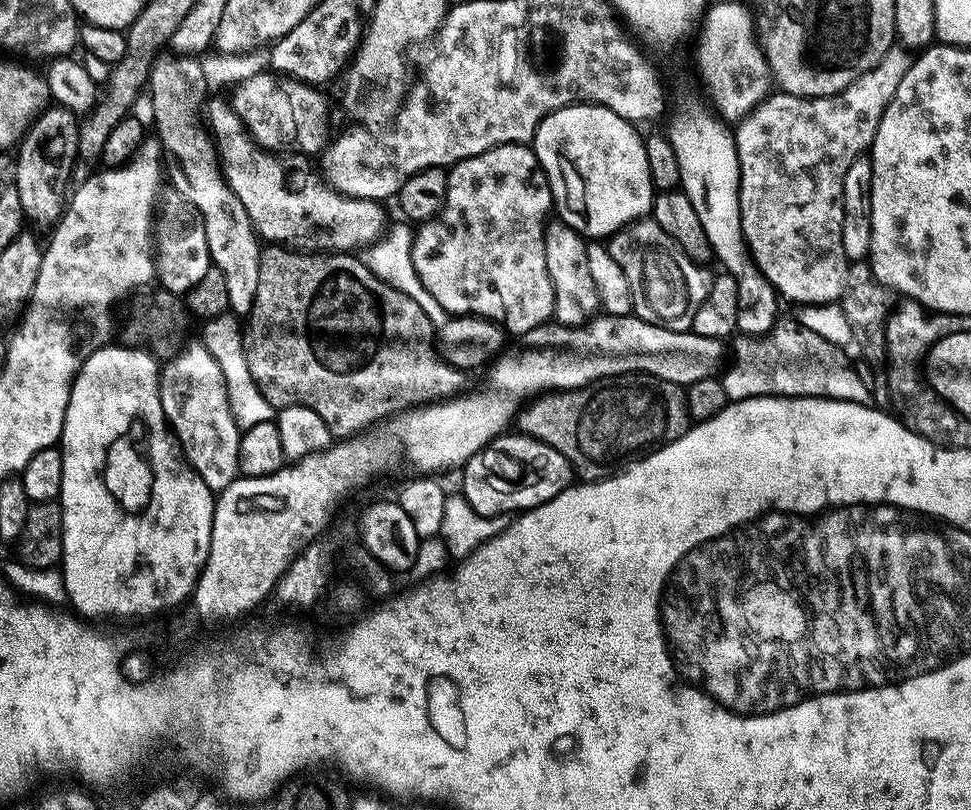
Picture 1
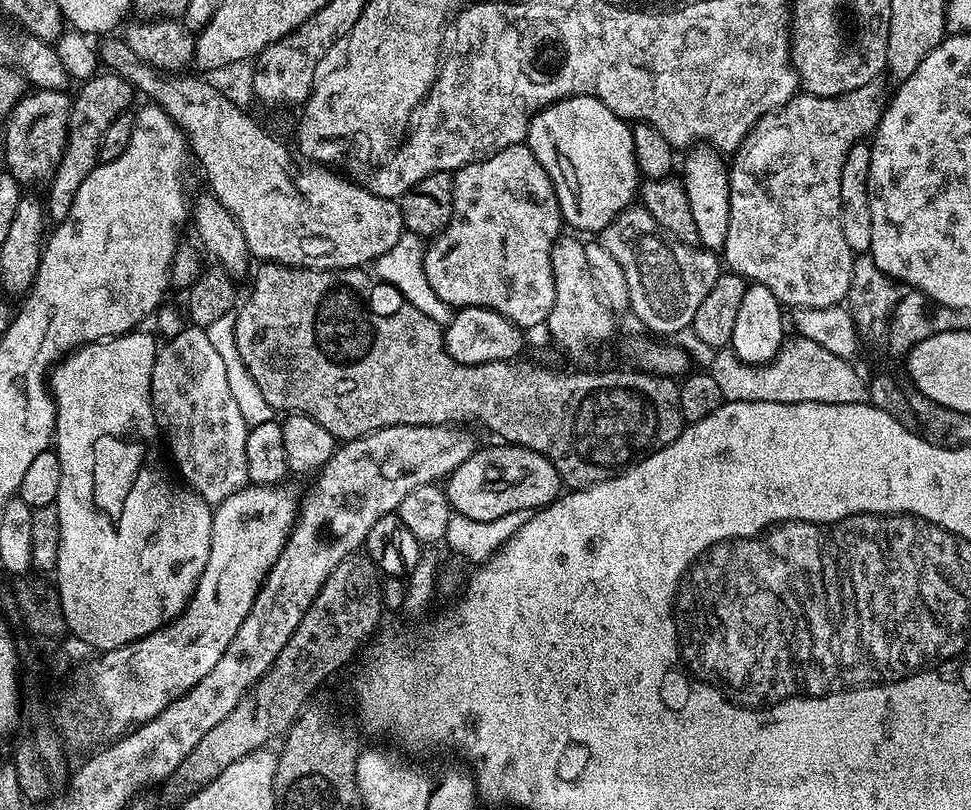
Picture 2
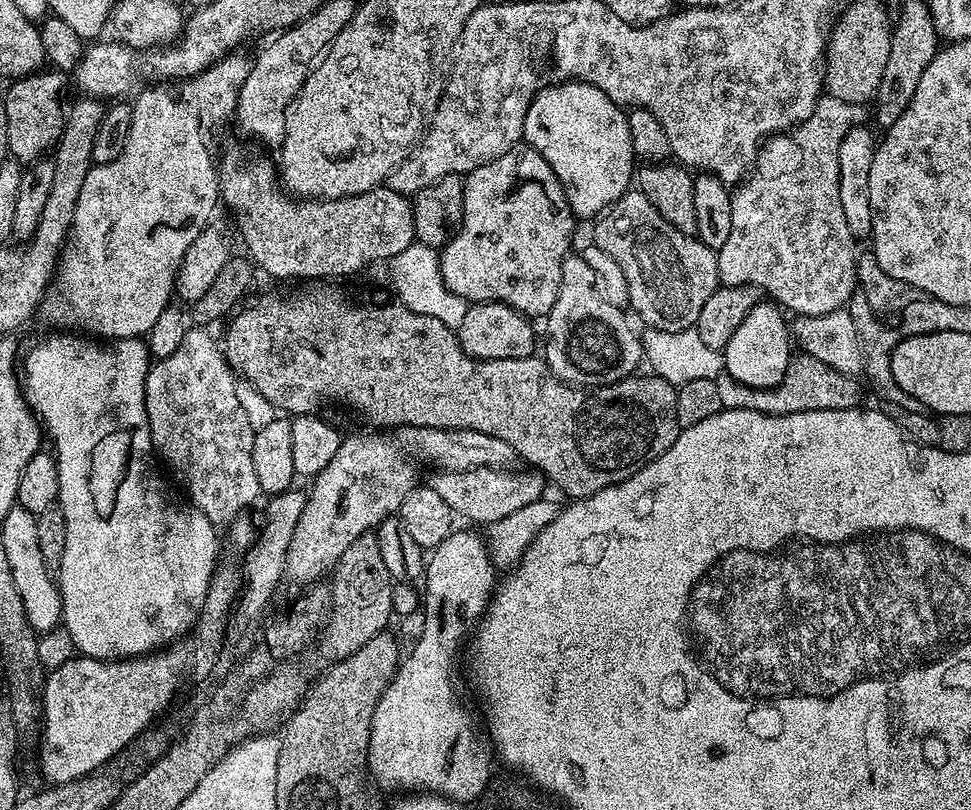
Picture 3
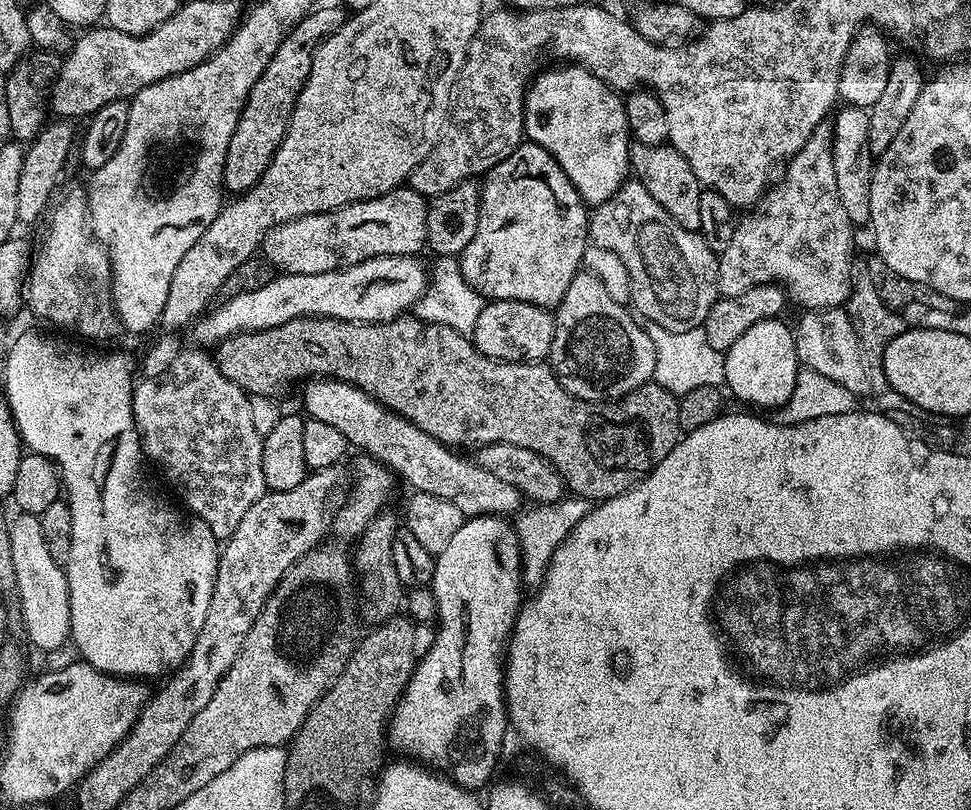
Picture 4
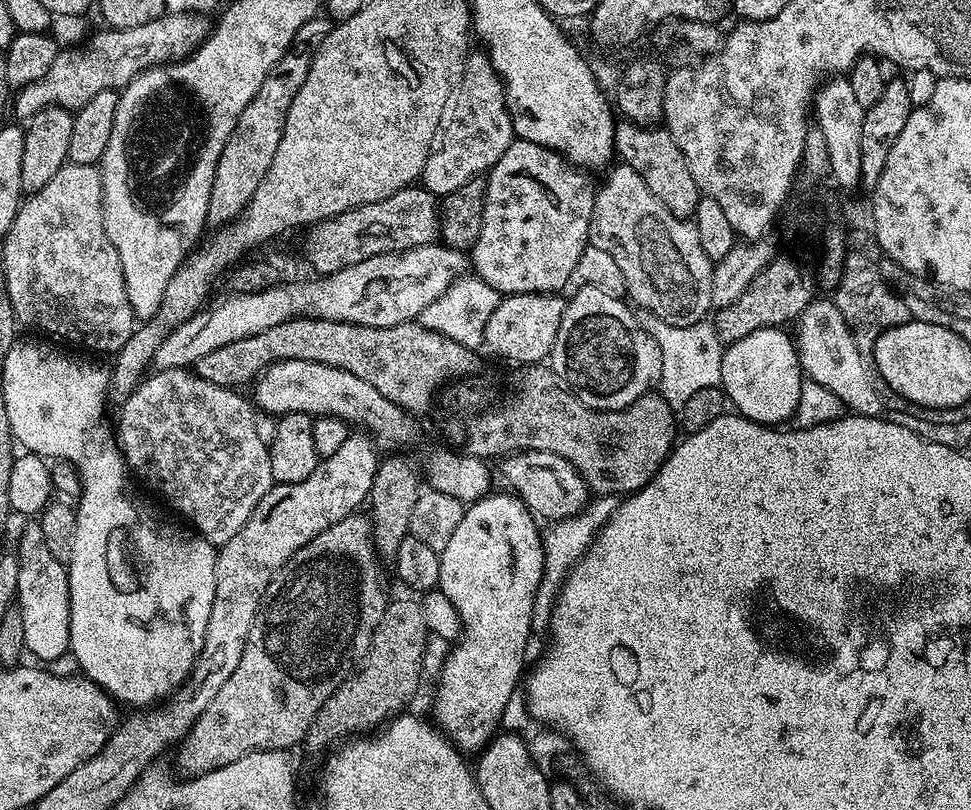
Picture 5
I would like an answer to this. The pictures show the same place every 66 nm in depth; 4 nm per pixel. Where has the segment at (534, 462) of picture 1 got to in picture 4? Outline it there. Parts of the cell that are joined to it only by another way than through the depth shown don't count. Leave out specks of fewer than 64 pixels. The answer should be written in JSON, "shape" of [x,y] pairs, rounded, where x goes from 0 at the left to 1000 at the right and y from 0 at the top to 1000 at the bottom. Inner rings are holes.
{"shape":[[[341,467],[318,468],[312,479],[314,504],[312,507],[320,517],[344,526],[344,531],[355,538],[364,554],[372,553],[375,557],[372,559],[390,568],[411,591],[413,588],[421,598],[421,604],[447,610],[447,615],[459,615],[459,620],[472,625],[472,630],[476,630],[480,640],[522,638],[523,632],[530,633],[537,626],[536,606],[525,600],[525,595],[509,590],[509,585],[496,580],[496,575],[492,575],[489,567],[474,568],[473,560],[470,559],[473,557],[439,536],[439,531],[426,526],[409,509],[393,501],[372,479]]]}

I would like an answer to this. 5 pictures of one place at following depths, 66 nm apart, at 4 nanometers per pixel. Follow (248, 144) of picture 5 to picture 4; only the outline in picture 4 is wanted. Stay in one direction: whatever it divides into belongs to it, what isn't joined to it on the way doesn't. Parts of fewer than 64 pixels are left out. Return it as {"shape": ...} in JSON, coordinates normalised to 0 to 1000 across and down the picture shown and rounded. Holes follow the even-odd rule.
{"shape":[[[338,5],[335,10],[322,9],[298,37],[296,44],[282,62],[282,72],[276,74],[274,86],[262,101],[257,116],[251,127],[245,156],[237,170],[231,201],[231,231],[236,238],[250,240],[265,227],[297,159],[301,132],[305,128],[307,116],[319,91],[321,73],[325,58],[338,44],[342,44],[354,31],[356,15],[353,9]]]}

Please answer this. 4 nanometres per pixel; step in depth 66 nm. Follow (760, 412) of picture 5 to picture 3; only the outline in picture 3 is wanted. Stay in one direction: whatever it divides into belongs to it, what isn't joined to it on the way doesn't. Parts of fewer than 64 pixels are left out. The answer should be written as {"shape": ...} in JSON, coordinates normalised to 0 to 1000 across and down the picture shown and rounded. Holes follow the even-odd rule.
{"shape":[[[784,373],[768,388],[768,393],[764,393],[764,402],[756,407],[756,417],[752,417],[744,436],[749,463],[773,479],[799,479],[803,475],[809,452],[818,438],[814,400],[811,394],[807,396],[806,389],[808,386],[798,374]]]}

